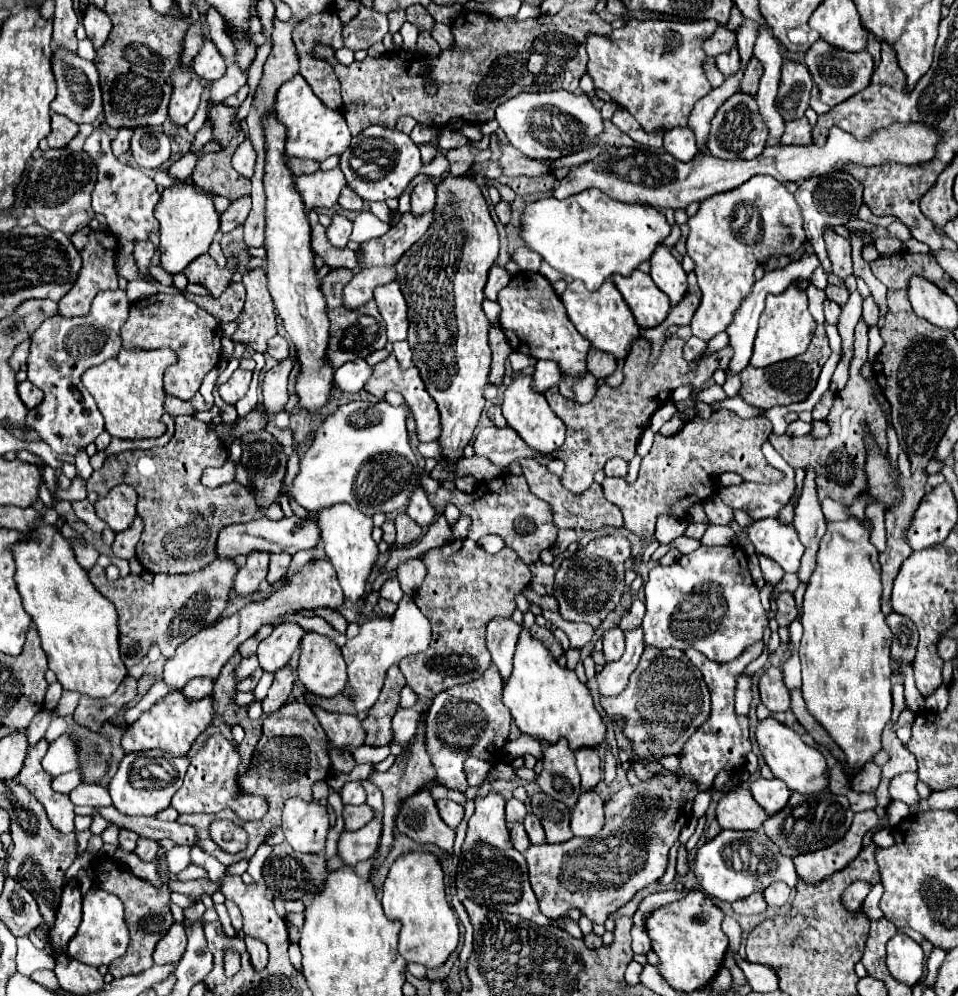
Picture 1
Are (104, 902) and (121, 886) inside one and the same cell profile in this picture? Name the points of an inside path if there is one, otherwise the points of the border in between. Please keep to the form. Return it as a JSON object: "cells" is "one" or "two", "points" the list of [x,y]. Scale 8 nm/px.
{"cells":"two","points":[[93,888],[112,893],[121,899],[125,910],[125,921],[130,933],[130,943],[126,955],[108,966]]}

